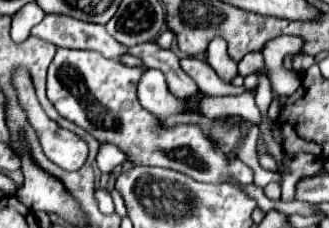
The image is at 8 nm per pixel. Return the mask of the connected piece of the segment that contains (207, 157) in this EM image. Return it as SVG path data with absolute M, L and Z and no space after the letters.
M59 48L47 72L47 98L63 118L81 126L97 138L99 144L119 146L133 166L161 166L209 184L223 184L229 178L239 184L251 184L251 168L237 158L227 158L221 148L205 136L201 126L181 124L163 128L153 114L141 108L135 90L143 70L147 70L147 66L129 68L97 52Z

